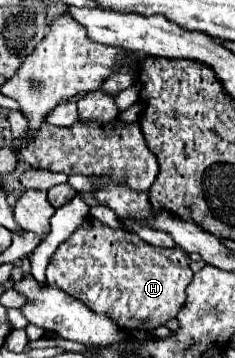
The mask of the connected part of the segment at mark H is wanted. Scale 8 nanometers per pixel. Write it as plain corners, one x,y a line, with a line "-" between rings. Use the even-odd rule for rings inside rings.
87,216
85,222
65,240
59,244
51,262
47,266
47,284
55,286
73,298
81,300
93,312
105,312
115,320
121,328
131,330
145,330
151,332
159,326
165,326
171,318
177,318
179,310
185,304
185,288
191,282
193,272
185,260
185,252
175,248
159,248
143,242
137,234
129,234
123,230
113,230
99,220

